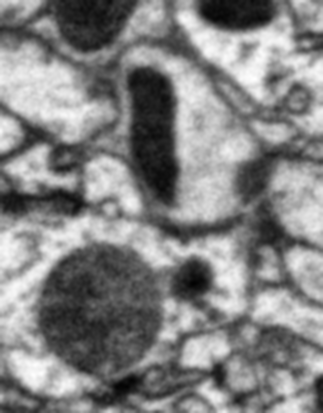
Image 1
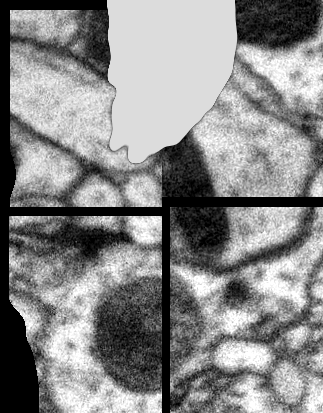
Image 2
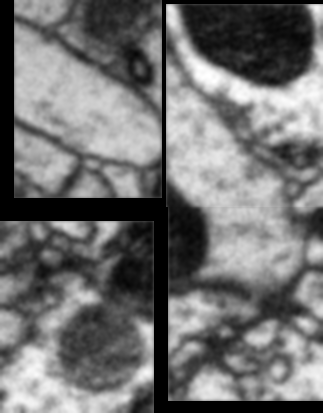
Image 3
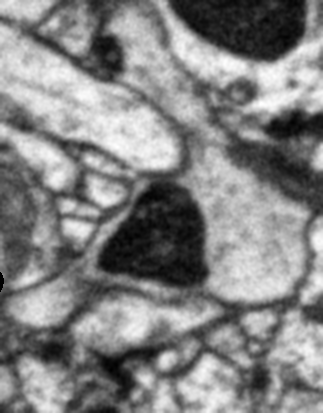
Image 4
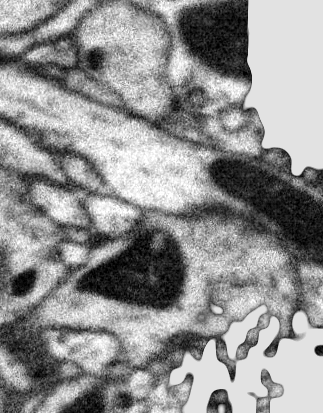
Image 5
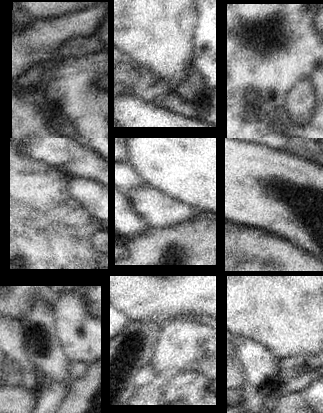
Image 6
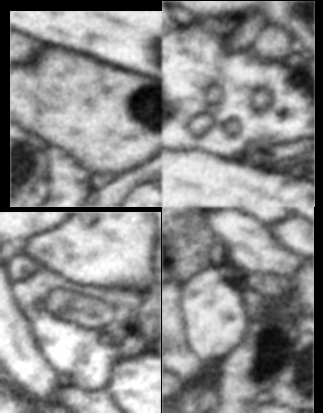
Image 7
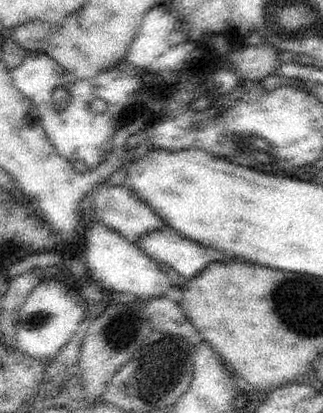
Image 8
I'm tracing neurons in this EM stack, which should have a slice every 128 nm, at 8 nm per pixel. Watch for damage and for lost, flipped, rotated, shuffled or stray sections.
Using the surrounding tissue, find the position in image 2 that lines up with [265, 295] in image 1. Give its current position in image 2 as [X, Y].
[319, 300]

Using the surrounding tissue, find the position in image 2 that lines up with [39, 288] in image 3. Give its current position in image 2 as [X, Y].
[80, 282]

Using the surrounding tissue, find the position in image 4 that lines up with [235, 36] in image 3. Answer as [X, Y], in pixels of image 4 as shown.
[228, 6]

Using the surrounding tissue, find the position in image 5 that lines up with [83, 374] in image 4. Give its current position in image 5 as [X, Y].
[68, 386]

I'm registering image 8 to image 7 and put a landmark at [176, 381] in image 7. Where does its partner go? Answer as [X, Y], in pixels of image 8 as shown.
[19, 388]

